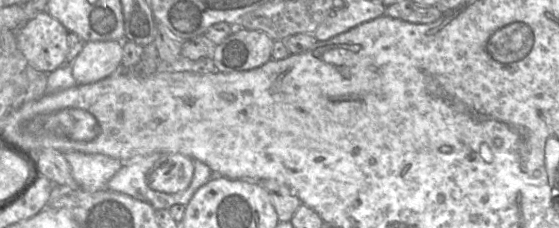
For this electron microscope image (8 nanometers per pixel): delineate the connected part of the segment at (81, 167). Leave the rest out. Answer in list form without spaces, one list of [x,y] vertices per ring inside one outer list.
[[[71,151],[64,155],[71,167],[77,187],[88,192],[107,189],[106,185],[110,178],[124,164],[118,159],[102,154]]]

